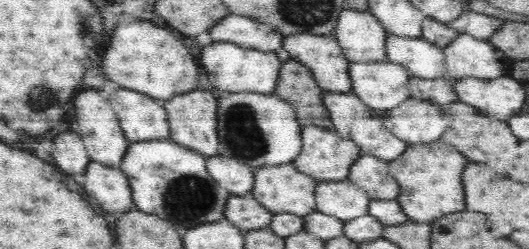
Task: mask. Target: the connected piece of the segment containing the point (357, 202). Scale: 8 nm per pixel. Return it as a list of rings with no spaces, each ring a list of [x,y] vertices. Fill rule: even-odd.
[[[348,179],[319,182],[315,189],[316,211],[348,221],[368,214],[371,197]]]

